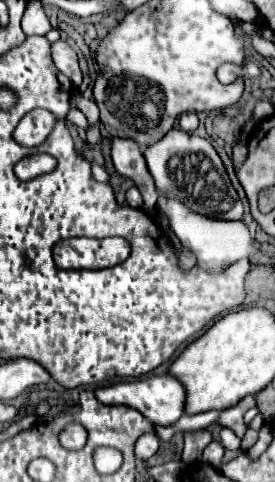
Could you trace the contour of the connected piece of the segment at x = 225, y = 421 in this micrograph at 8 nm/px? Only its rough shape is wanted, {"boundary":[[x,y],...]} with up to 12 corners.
{"boundary":[[252,395],[220,411],[218,425],[244,437],[242,415],[256,405]]}

